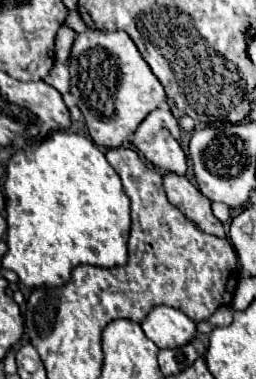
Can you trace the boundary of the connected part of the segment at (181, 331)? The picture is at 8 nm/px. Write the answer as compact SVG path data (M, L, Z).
M155 306L141 322L141 328L159 348L179 348L197 336L195 324L183 312L169 306Z

